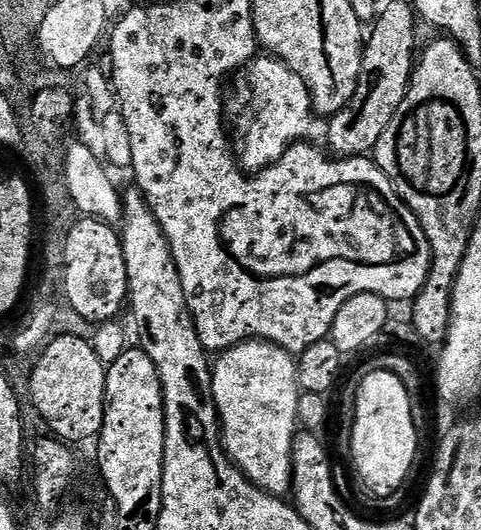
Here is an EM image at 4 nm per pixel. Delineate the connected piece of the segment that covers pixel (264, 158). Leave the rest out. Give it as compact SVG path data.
M259 55L254 61L248 61L238 70L235 79L235 94L232 97L230 94L225 109L229 114L230 124L231 121L235 124L233 137L237 142L237 160L248 174L254 175L277 164L289 146L300 144L304 139L310 138L307 136L311 133L311 117L313 118L311 96L301 77L285 62L270 55Z

